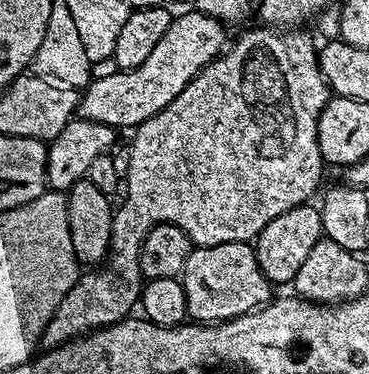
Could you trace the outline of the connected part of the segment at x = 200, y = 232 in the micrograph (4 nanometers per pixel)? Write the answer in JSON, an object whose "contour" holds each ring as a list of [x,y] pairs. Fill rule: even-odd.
{"contour":[[[258,24],[255,30],[246,30],[238,39],[231,41],[226,49],[218,55],[214,61],[209,62],[196,77],[188,84],[188,88],[184,88],[184,92],[180,92],[180,96],[176,96],[176,100],[172,100],[172,104],[168,104],[168,108],[164,108],[160,112],[156,112],[156,116],[152,116],[148,120],[144,120],[133,131],[134,143],[128,147],[130,159],[128,160],[128,172],[124,177],[124,194],[126,190],[126,199],[119,205],[114,212],[112,220],[112,236],[110,237],[110,253],[104,259],[104,267],[106,270],[98,270],[102,268],[90,268],[87,272],[79,273],[78,282],[72,284],[72,288],[68,292],[68,296],[64,296],[64,300],[60,300],[60,304],[56,308],[56,312],[52,316],[52,320],[48,320],[48,324],[44,328],[40,342],[43,347],[53,348],[62,346],[65,342],[73,342],[74,339],[82,337],[84,334],[90,333],[92,330],[105,330],[107,326],[116,324],[131,317],[130,310],[139,305],[140,298],[136,293],[136,286],[130,281],[135,277],[139,277],[138,268],[138,251],[142,248],[142,242],[148,236],[148,232],[153,226],[161,226],[169,224],[171,226],[179,226],[189,237],[190,242],[195,247],[215,246],[216,244],[224,244],[225,242],[248,242],[253,243],[258,233],[270,223],[273,218],[280,216],[280,212],[288,212],[297,206],[305,206],[313,198],[314,193],[319,193],[318,185],[322,182],[322,169],[324,163],[322,153],[320,152],[320,144],[318,143],[318,117],[320,112],[326,107],[326,103],[332,97],[332,91],[326,85],[326,78],[322,74],[321,67],[318,66],[319,47],[314,46],[314,42],[305,34],[302,28],[275,28],[269,24]]]}

